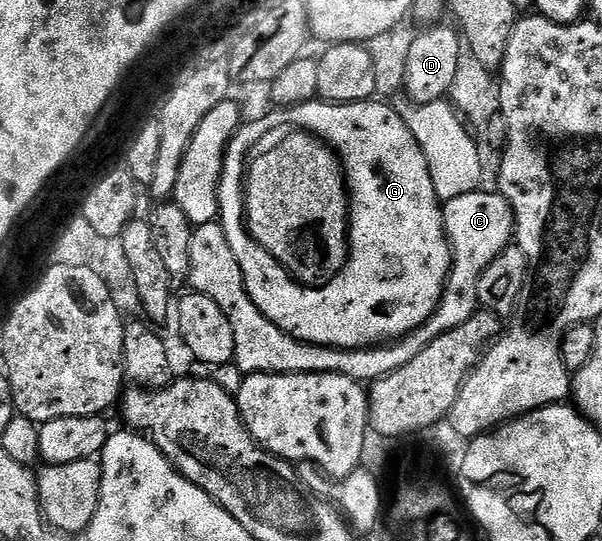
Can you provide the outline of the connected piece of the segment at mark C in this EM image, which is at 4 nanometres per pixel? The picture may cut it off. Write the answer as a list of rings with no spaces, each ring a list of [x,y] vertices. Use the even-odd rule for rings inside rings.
[[[483,191],[461,194],[461,198],[453,198],[442,205],[443,229],[451,244],[451,273],[447,276],[443,296],[437,310],[421,327],[382,346],[344,349],[304,344],[269,322],[269,318],[265,318],[257,306],[253,306],[245,290],[241,266],[237,266],[237,258],[233,258],[233,252],[225,242],[223,227],[217,222],[200,224],[192,231],[187,280],[194,291],[205,294],[205,298],[213,298],[213,302],[221,306],[221,314],[229,318],[235,343],[233,363],[240,372],[332,372],[350,380],[374,382],[393,374],[393,370],[401,370],[401,366],[413,362],[413,358],[417,358],[417,354],[421,354],[429,342],[441,338],[441,334],[449,334],[449,330],[457,330],[457,326],[462,326],[475,316],[479,276],[489,262],[493,262],[493,258],[512,247],[515,235],[515,219],[507,200],[498,191]]]

